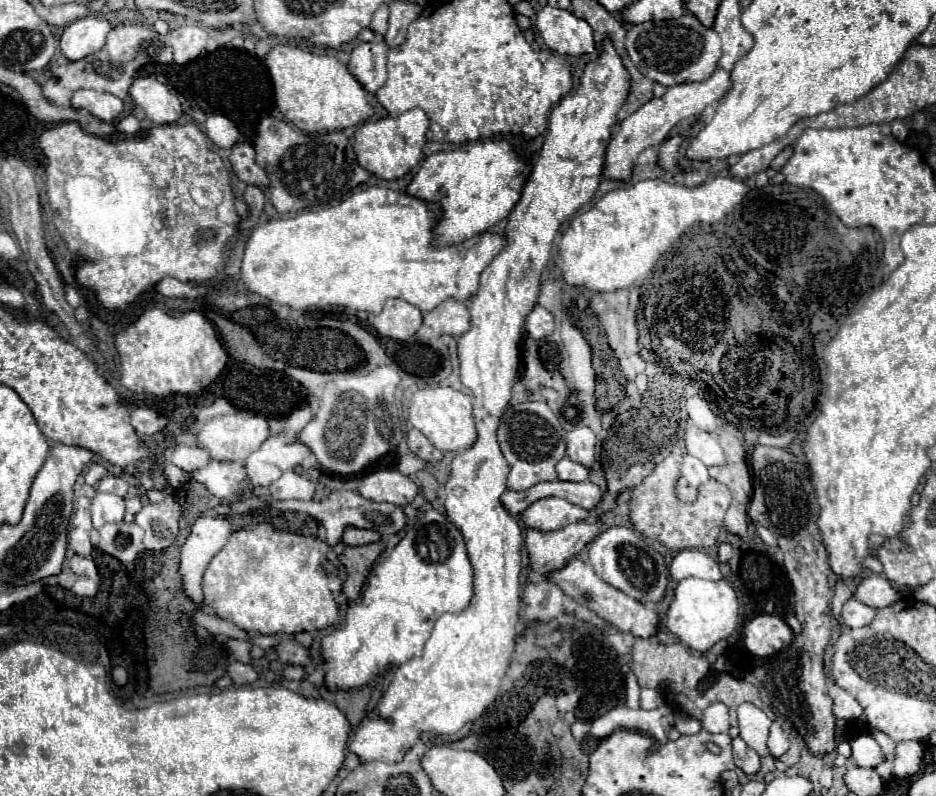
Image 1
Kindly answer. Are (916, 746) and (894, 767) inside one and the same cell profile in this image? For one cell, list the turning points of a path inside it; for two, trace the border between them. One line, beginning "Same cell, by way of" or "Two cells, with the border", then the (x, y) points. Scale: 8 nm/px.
Same cell, by way of (908, 761)

